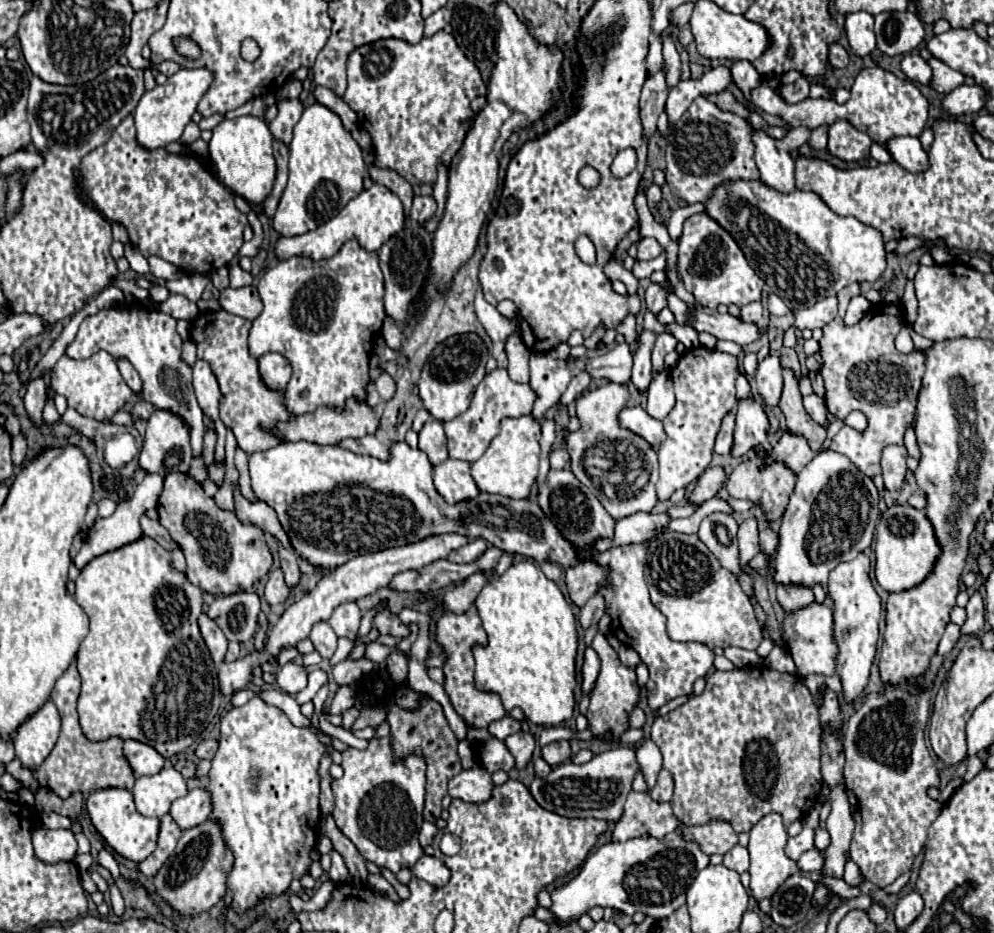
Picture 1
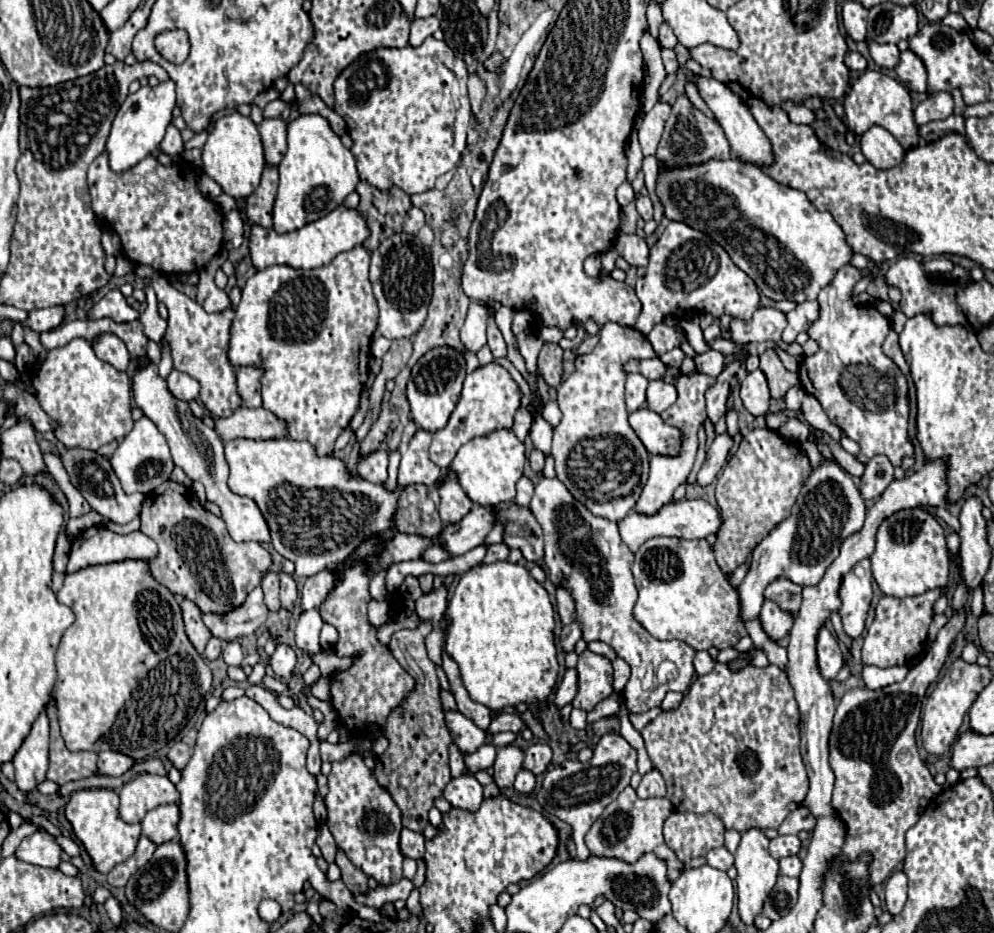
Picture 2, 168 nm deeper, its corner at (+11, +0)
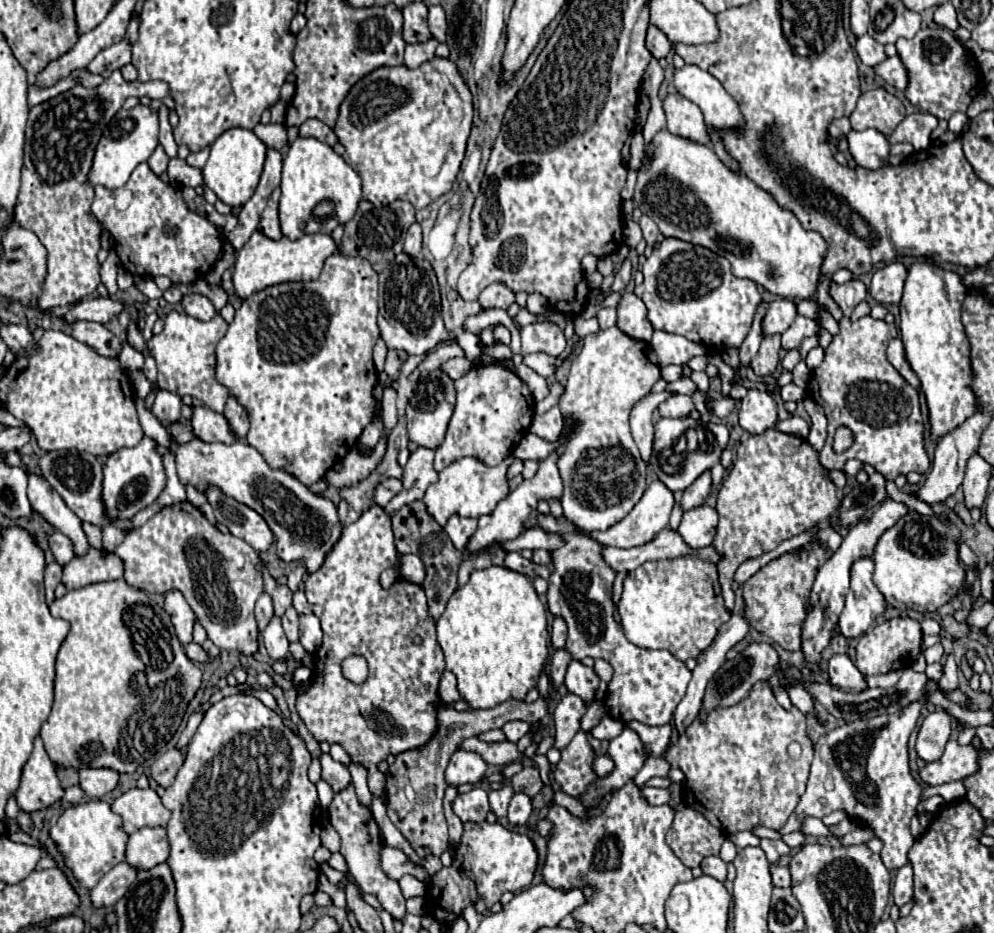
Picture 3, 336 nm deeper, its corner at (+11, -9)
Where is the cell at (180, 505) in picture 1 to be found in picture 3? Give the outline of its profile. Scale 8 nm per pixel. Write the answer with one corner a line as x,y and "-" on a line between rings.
175,504
161,508
147,524
129,532
125,540
113,550
113,554
123,560
123,578
129,586
157,594
163,594
171,588
181,590
199,624
207,630
207,636
215,646
223,650
235,650
243,656
253,656
257,652
259,628
253,606
263,594
263,578
255,570
261,558
245,540
235,538
233,534
221,534
195,506

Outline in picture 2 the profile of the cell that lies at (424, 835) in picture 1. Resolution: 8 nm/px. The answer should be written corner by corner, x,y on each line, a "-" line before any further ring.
403,829
401,831
401,853
405,857
413,857
413,859
421,859
425,853
425,837
417,831
411,829

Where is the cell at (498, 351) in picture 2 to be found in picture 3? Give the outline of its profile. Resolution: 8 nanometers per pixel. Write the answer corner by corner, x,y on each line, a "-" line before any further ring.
493,282
481,292
479,302
481,302
483,310
489,310
489,308
503,308
505,310
505,308
509,308
515,302
515,294
505,284

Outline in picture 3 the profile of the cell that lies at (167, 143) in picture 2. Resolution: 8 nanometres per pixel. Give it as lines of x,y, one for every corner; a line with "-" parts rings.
157,146
155,152
151,154
151,158
147,160
149,168
151,168
157,176
161,176
161,174
167,170
167,162
169,162
169,158
167,158
167,154
163,152
163,146

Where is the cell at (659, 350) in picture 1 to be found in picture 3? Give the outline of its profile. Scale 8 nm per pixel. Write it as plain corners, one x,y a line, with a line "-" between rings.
653,332
651,346
653,346
655,354
659,356
659,366
661,368
669,366
669,364
683,366
693,356
705,354
705,346
689,342
687,338
677,336
677,334
669,334
669,332

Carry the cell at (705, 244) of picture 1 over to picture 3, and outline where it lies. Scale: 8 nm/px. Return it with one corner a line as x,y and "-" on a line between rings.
663,238
641,268
645,280
633,290
647,306
647,320
653,330
681,334
691,342
711,346
713,354
739,348
751,328
753,314
761,302
757,284
731,274
727,258
703,246
693,246
677,238

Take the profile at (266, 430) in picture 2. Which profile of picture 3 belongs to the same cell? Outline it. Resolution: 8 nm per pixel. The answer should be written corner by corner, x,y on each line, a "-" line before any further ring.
191,406
193,416
189,426
197,438
205,438
205,442
235,442
229,424
225,422
223,414
217,414
205,406

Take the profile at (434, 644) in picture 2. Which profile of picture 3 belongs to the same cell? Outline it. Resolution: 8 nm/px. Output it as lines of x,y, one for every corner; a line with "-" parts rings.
443,672
443,675
439,681
439,694
441,694
441,700
445,704
453,704
457,700
461,700
459,692
457,692
457,678
451,674
451,672

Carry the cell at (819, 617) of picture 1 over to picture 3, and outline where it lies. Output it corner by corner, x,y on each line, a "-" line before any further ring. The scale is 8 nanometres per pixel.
833,656
829,660
829,678
833,686
843,690
857,690
857,692
867,690
867,680
851,662
851,658

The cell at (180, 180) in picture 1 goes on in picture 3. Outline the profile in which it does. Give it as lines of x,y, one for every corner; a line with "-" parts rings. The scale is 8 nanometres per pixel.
141,162
133,170
129,182
117,190
107,190
103,186
97,186
93,200
93,214
97,216
101,226
105,226
111,232
115,240
113,248
125,270
131,272
133,276
143,276
143,278
167,276
171,278
173,284
191,284
195,280
205,278
205,274
209,274
213,262
217,262
221,254
223,244
219,230
207,218
199,216
197,212
191,212
183,202
181,190
171,184
163,184
161,178
155,176
153,170
149,170
147,162

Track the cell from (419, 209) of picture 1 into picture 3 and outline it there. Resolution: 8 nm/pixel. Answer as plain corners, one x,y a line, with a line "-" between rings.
413,224
409,230
407,230
407,236
405,236
405,254
409,256
419,256
421,254
421,226
419,224

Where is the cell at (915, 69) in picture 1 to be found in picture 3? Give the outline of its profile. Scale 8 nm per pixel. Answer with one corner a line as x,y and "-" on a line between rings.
863,34
857,38
855,50
857,50
857,54
865,66
875,66
877,62
883,62
887,58
883,52
883,44
873,40
869,34

